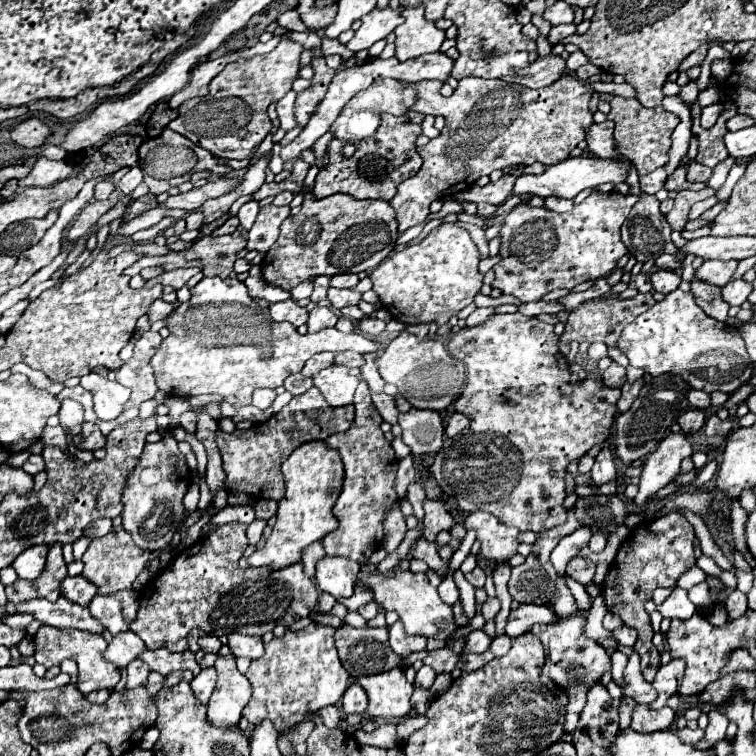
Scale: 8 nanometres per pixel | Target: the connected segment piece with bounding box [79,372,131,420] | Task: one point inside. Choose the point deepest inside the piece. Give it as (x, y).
(109, 396)

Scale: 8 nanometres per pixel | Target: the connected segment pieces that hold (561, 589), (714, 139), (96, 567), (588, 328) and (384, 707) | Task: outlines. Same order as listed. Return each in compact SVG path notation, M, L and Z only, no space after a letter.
M575 510L567 512L567 522L549 530L543 530L537 534L537 540L533 542L533 556L527 556L523 566L515 566L511 572L511 580L509 580L509 594L513 596L513 600L517 600L519 604L543 604L549 606L559 618L569 618L573 614L579 612L579 606L571 594L571 590L565 584L565 576L559 576L555 572L555 568L549 562L549 556L553 552L553 548L557 546L557 542L571 534L573 530L577 530L577 526L581 526L575 518Z
M696 100L690 107L692 116L692 134L697 138L699 142L699 152L697 152L697 162L709 166L709 168L715 168L719 162L723 162L729 154L727 154L727 148L725 148L725 142L723 142L723 136L729 132L727 130L727 120L737 114L737 108L731 101L727 101L725 104L724 113L721 114L721 118L715 122L713 128L703 128L700 124L700 114L702 107Z
M117 528L117 530L111 530L103 538L91 540L91 544L81 560L85 564L83 578L87 578L91 584L97 586L97 594L111 596L111 594L117 594L121 590L129 590L133 586L139 572L145 568L145 564L149 560L149 552L133 546L129 534L125 534L123 528Z
M637 294L631 300L619 300L617 296L607 296L599 300L585 302L579 310L571 312L565 324L563 342L605 342L607 346L615 346L617 338L621 336L621 330L635 320L641 312L649 310L655 304L653 294Z
M393 668L389 672L363 676L357 680L369 696L369 706L365 714L399 718L411 712L411 694L413 686L405 680L403 668Z

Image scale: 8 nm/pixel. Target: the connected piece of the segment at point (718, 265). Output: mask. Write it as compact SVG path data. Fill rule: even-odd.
M705 260L695 272L695 278L701 280L701 282L707 282L711 286L725 286L733 272L737 268L737 260L729 260L729 262L723 262L723 260Z

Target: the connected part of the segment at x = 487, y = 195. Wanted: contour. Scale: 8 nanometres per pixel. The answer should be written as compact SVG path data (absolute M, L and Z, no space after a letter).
M503 174L499 182L495 184L487 184L487 186L471 186L469 190L461 192L461 194L453 194L451 200L463 204L463 202L489 202L489 204L503 204L509 196L511 196L511 190L513 190L513 184L515 184L517 176L513 174Z

